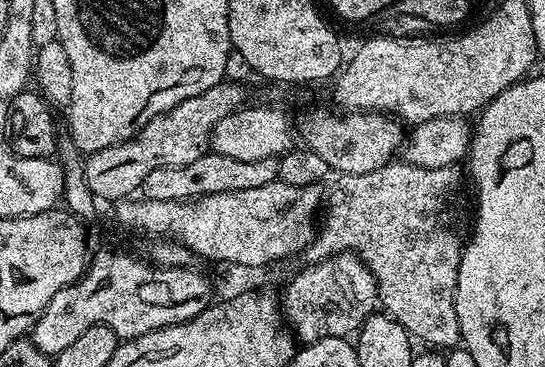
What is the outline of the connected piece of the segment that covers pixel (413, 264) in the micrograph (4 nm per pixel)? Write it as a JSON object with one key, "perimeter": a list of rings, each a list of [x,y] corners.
{"perimeter":[[[393,161],[370,173],[340,175],[332,192],[329,195],[327,192],[322,222],[306,252],[312,261],[345,253],[360,256],[376,279],[379,306],[397,319],[413,340],[420,342],[421,339],[424,342],[421,344],[432,349],[456,349],[462,343],[456,312],[456,286],[458,265],[466,242],[463,215],[466,179],[462,171],[460,176],[460,171],[459,166],[422,169],[418,165]]]}

